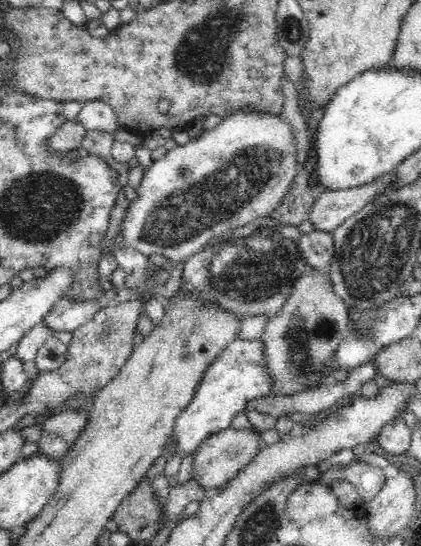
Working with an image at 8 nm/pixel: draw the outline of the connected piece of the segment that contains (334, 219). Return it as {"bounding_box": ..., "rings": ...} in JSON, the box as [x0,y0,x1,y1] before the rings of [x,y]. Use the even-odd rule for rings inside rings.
{"bounding_box":[308,172,396,233],"rings":[[[392,172],[363,187],[320,191],[310,209],[308,220],[313,223],[315,230],[332,233],[343,221],[349,219],[349,216],[361,211],[361,208],[371,203],[375,197],[386,193],[393,185],[395,177],[396,173]]]}

